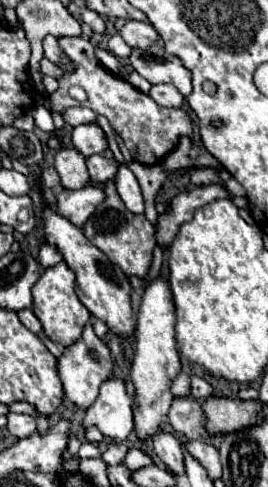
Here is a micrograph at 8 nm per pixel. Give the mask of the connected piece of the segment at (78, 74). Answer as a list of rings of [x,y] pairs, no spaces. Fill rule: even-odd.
[[[61,37],[59,39],[63,51],[75,61],[75,71],[73,73],[65,73],[63,79],[59,79],[59,89],[55,93],[51,93],[51,109],[57,113],[63,113],[67,107],[89,107],[95,113],[101,113],[109,119],[111,127],[117,129],[125,141],[125,145],[129,147],[131,155],[135,161],[143,163],[143,165],[155,165],[161,163],[163,157],[167,153],[171,153],[177,143],[179,137],[191,137],[193,135],[193,127],[191,121],[187,117],[187,113],[183,109],[167,109],[157,105],[149,95],[137,91],[133,85],[129,85],[125,79],[109,73],[107,69],[101,67],[101,63],[95,57],[95,49],[93,45],[83,39],[83,37]],[[71,85],[79,85],[85,89],[87,99],[83,103],[75,101],[69,95],[69,87]]]

